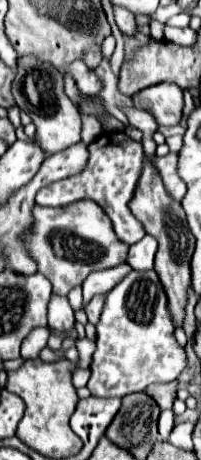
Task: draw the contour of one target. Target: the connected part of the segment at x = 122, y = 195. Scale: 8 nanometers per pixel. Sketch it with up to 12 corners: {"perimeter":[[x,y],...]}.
{"perimeter":[[123,131],[89,143],[79,175],[37,193],[45,207],[91,199],[127,245],[145,237],[131,213],[141,143]]}

